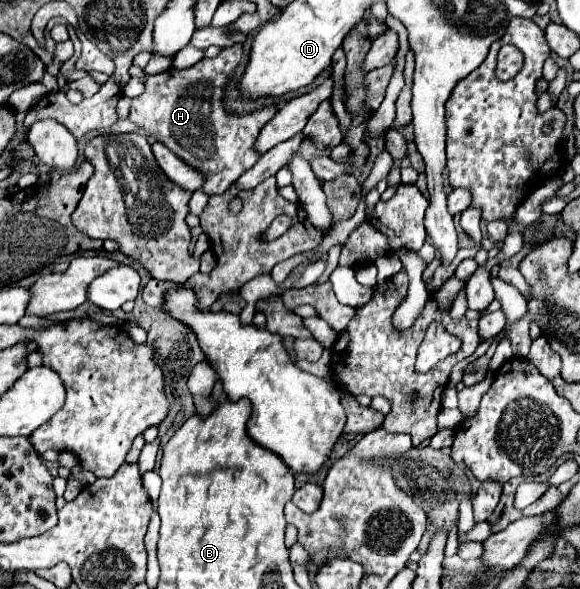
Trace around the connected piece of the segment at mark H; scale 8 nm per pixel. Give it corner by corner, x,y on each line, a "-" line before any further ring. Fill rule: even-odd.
242,45
224,47
214,59
204,57
188,69
170,67
164,73
146,77
146,91
132,99
130,121
140,125
148,137
158,139
188,165
206,173
204,193
222,195
246,169
250,169
258,153
254,151
256,137
264,123
276,115
276,107
266,107
250,115
228,115
222,105
224,83
234,73
242,59
-
204,139
212,139
210,153
204,145
-
214,163
214,167
206,165

